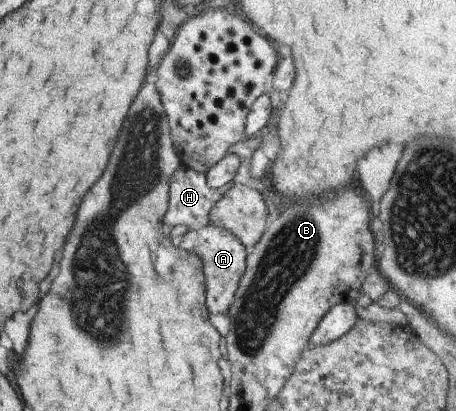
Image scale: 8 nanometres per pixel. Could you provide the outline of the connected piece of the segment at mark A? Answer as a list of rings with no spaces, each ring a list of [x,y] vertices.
[[[208,222],[203,227],[187,230],[178,247],[181,251],[195,254],[202,261],[204,275],[205,307],[209,314],[225,313],[246,266],[244,245],[229,231]]]

